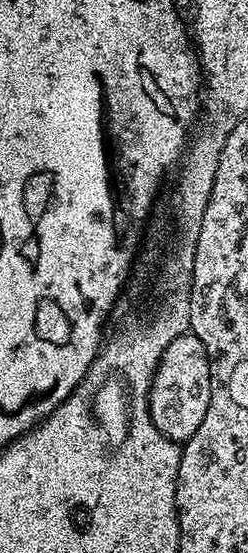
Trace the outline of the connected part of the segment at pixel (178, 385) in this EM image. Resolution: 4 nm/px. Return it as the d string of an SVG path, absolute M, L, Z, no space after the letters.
M190 331L177 335L175 340L164 348L149 391L149 413L155 428L169 440L184 444L203 424L210 398L210 364L206 347L199 341L198 336Z

